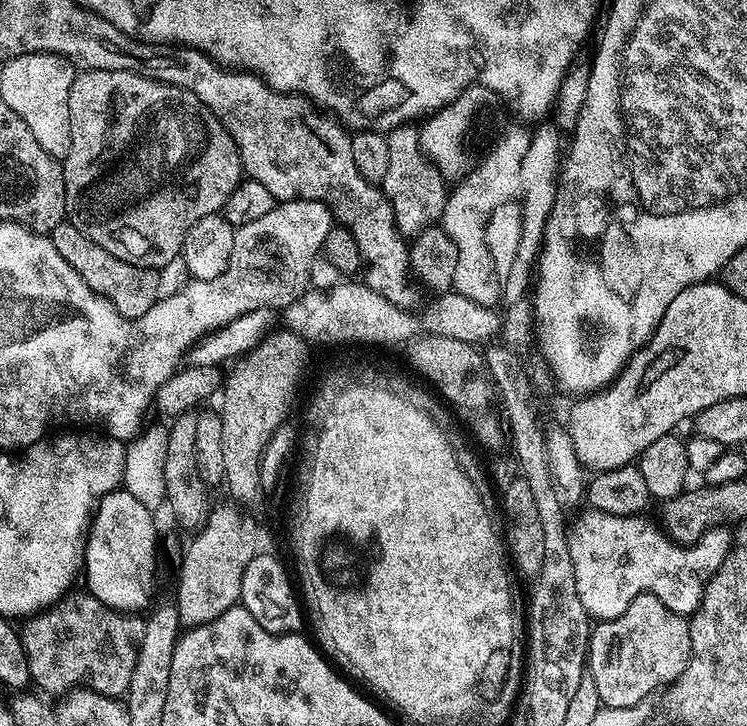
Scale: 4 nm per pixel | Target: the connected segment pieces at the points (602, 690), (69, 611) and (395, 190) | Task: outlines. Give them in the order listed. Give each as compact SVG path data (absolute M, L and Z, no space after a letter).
M638 594L613 620L601 620L591 629L588 637L588 658L586 672L596 686L601 705L606 707L630 707L640 699L653 695L655 688L663 689L676 683L676 679L686 670L692 657L689 621L680 616L670 606L666 606L654 594Z
M69 594L56 601L51 608L25 619L24 628L19 629L32 674L32 684L40 687L41 693L53 692L56 698L63 697L77 686L93 688L103 696L123 697L130 686L130 674L134 674L134 662L138 662L138 646L142 646L144 620L136 614L118 612L98 602L98 598L90 594L76 595Z
M415 127L395 128L387 133L387 138L388 168L382 191L394 212L397 231L405 238L415 238L443 217L448 202L446 181L421 151L419 131Z

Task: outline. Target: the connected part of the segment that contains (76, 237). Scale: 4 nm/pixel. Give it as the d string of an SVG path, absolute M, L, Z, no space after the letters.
M67 222L54 226L50 235L58 254L62 254L62 258L66 258L66 262L70 262L74 270L78 270L82 282L86 282L86 286L90 286L90 290L94 290L98 295L105 296L116 307L118 314L136 320L149 312L160 299L158 294L160 273L157 269L134 266L130 262L122 262L122 258L114 258L110 250L102 250L98 242L86 238L86 234L78 230L78 226Z

